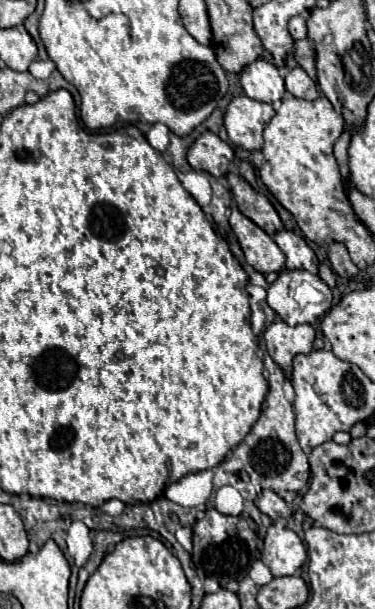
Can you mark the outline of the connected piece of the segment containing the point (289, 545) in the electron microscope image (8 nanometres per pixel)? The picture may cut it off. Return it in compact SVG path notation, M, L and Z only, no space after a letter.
M275 524L267 528L263 564L269 566L273 576L291 576L303 566L305 560L307 560L305 544L291 528Z

